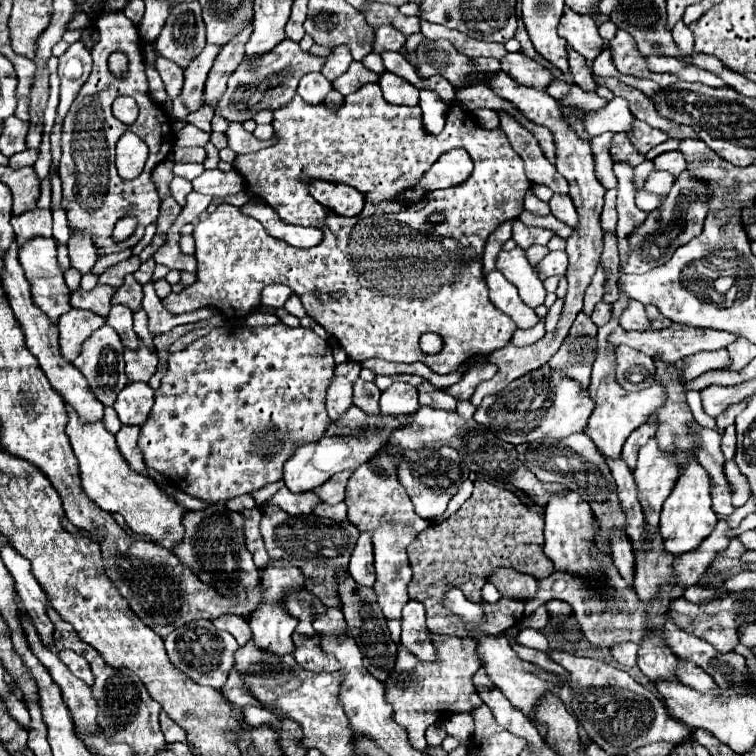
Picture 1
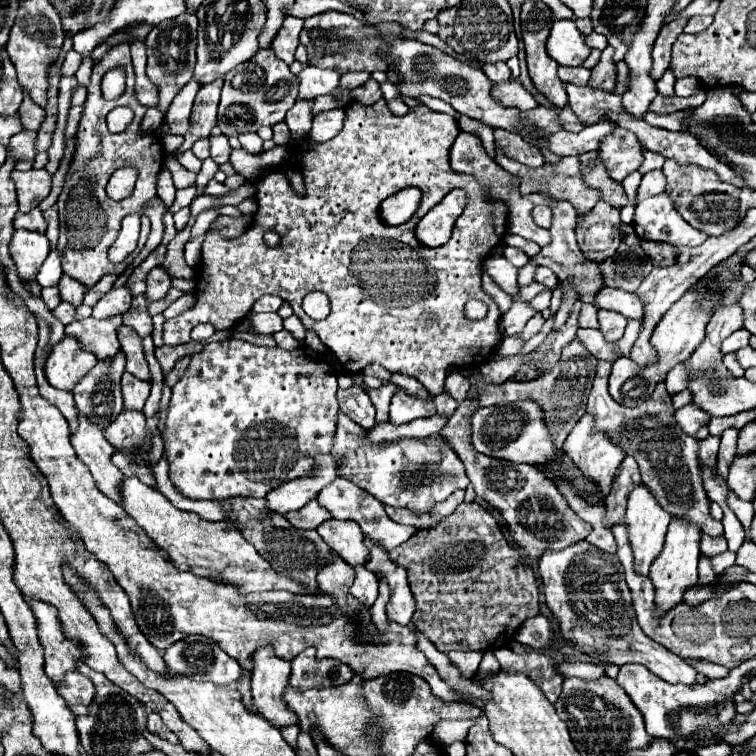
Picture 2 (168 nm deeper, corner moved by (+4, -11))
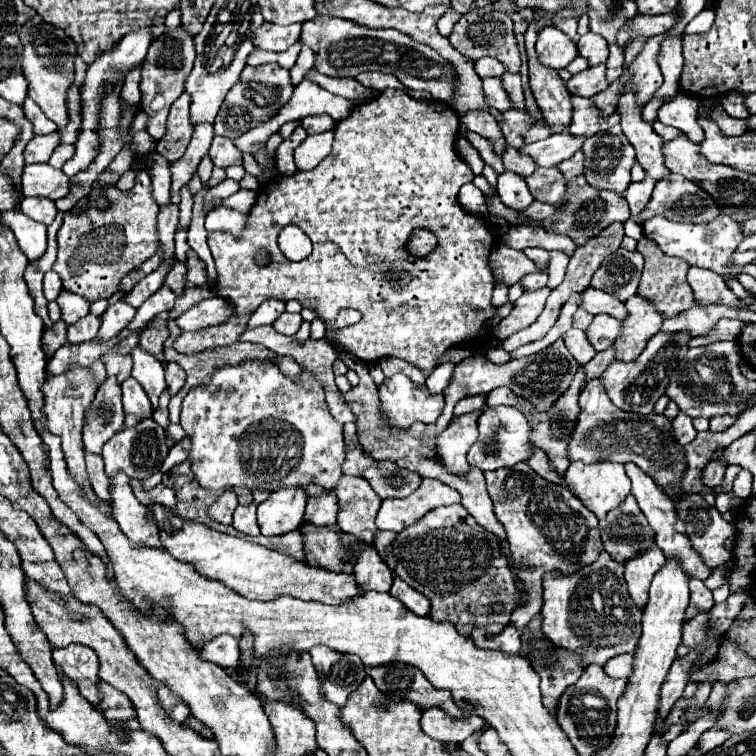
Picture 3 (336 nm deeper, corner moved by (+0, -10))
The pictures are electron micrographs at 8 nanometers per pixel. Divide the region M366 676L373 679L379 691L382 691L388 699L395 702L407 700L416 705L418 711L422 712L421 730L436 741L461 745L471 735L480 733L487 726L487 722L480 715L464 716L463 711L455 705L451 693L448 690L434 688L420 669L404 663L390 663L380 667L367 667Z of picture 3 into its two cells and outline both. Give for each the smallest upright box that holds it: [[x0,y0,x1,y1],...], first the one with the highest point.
[[366,663,464,718],[420,707,487,745]]

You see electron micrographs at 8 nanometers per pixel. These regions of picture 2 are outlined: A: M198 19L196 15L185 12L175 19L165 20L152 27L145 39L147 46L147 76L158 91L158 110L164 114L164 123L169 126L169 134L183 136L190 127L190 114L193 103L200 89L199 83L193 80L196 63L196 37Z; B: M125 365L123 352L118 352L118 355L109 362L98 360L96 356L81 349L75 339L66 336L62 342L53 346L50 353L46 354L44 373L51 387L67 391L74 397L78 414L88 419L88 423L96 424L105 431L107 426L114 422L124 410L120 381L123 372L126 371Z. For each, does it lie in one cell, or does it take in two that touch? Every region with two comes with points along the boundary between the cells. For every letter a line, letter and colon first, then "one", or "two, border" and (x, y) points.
A: two, border (192, 79), (174, 96), (172, 102), (165, 110), (165, 114)
B: two, border (98, 360), (83, 377), (70, 393)

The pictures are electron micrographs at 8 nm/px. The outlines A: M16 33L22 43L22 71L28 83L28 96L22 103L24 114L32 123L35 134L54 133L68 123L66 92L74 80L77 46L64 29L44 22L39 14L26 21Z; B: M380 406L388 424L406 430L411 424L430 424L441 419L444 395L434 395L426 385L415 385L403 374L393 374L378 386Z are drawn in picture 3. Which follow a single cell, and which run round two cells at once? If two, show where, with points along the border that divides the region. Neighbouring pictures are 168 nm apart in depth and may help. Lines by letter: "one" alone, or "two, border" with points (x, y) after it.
A: two, border (27, 96), (42, 112), (58, 127)
B: one

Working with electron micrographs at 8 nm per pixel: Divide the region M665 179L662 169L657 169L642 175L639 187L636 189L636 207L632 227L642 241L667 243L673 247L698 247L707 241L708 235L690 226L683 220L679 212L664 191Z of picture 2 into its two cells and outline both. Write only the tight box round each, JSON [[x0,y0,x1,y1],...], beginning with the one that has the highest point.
[[636,169,665,202],[632,191,708,247]]

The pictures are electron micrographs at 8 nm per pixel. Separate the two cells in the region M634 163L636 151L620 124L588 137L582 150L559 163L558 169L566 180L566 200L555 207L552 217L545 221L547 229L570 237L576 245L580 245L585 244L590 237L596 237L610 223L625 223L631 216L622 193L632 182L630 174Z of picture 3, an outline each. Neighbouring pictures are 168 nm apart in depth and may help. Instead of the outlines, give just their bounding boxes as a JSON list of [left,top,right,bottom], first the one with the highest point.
[[584,124,636,194],[547,150,630,245]]

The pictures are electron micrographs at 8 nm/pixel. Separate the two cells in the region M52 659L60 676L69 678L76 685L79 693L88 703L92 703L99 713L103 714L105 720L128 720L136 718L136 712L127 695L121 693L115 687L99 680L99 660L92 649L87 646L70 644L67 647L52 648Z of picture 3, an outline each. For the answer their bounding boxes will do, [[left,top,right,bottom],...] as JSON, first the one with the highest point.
[[52,644,102,706],[94,680,136,722]]

